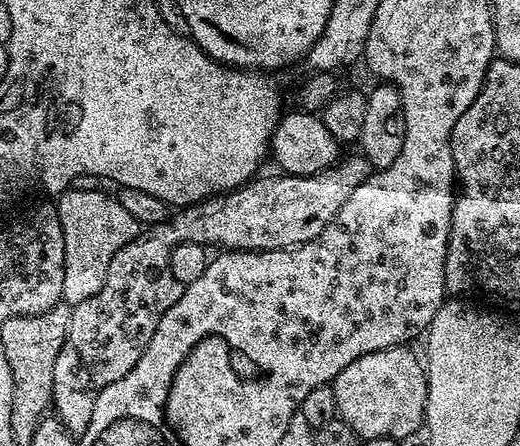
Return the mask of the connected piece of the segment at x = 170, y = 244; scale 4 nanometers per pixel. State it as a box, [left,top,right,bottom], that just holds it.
[129,152,371,270]

